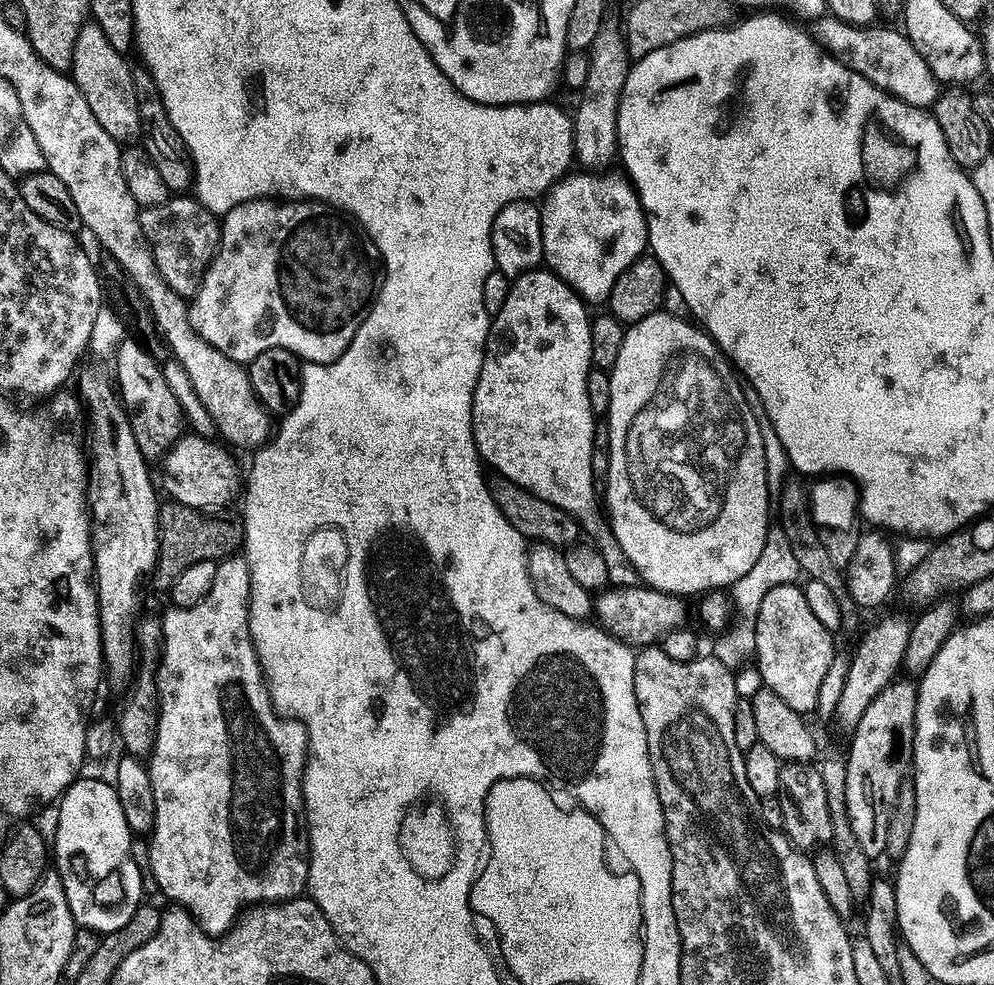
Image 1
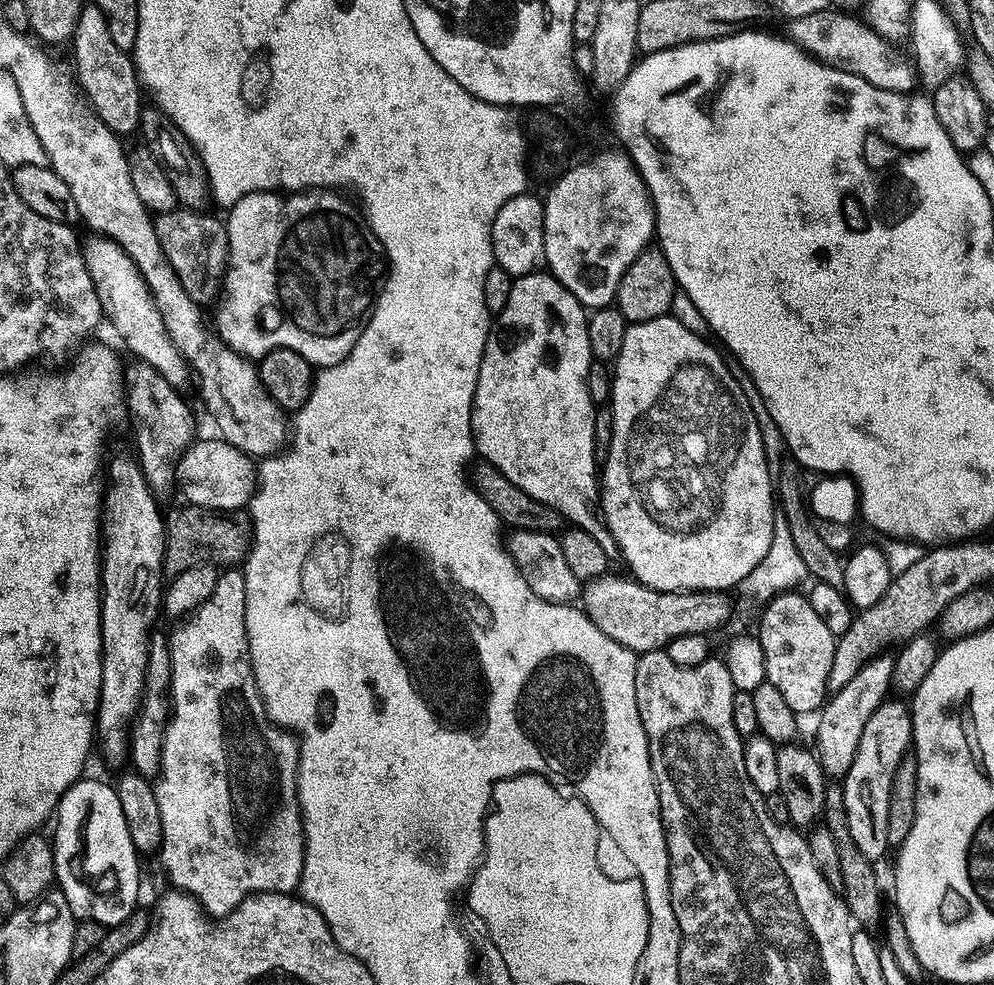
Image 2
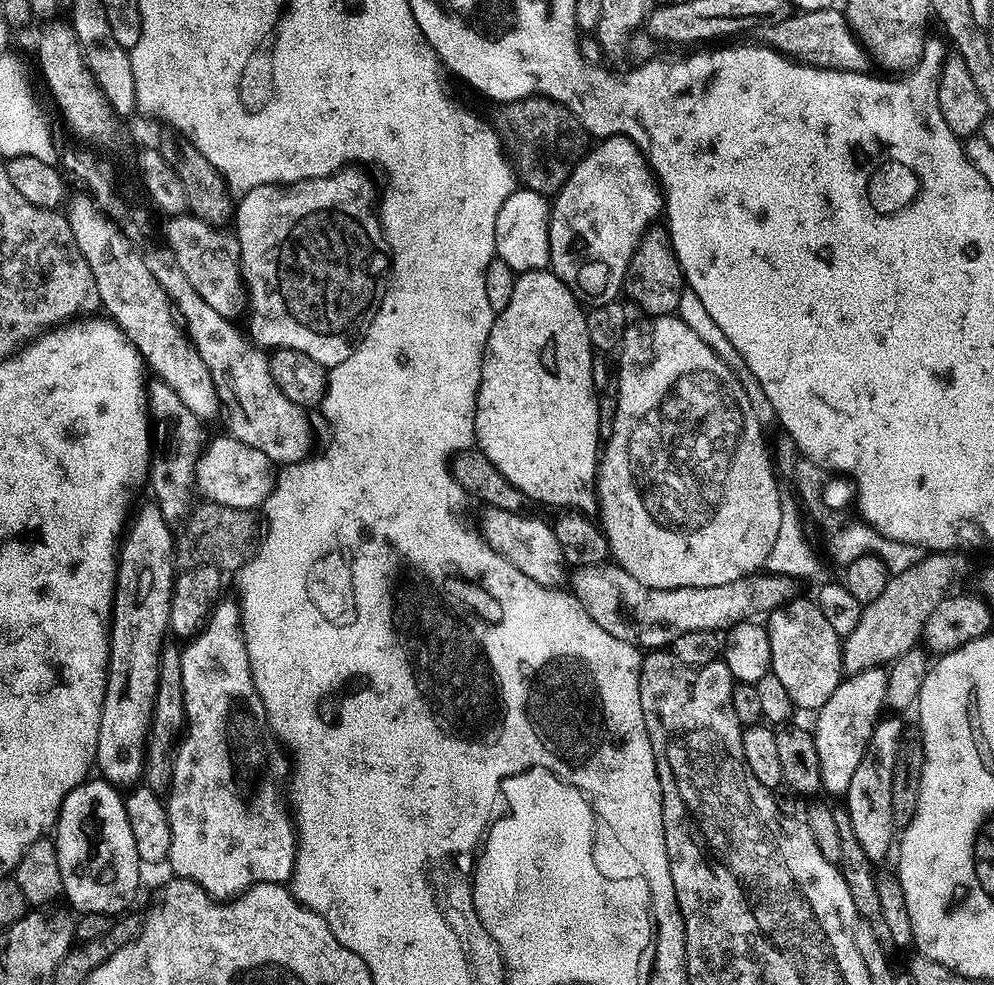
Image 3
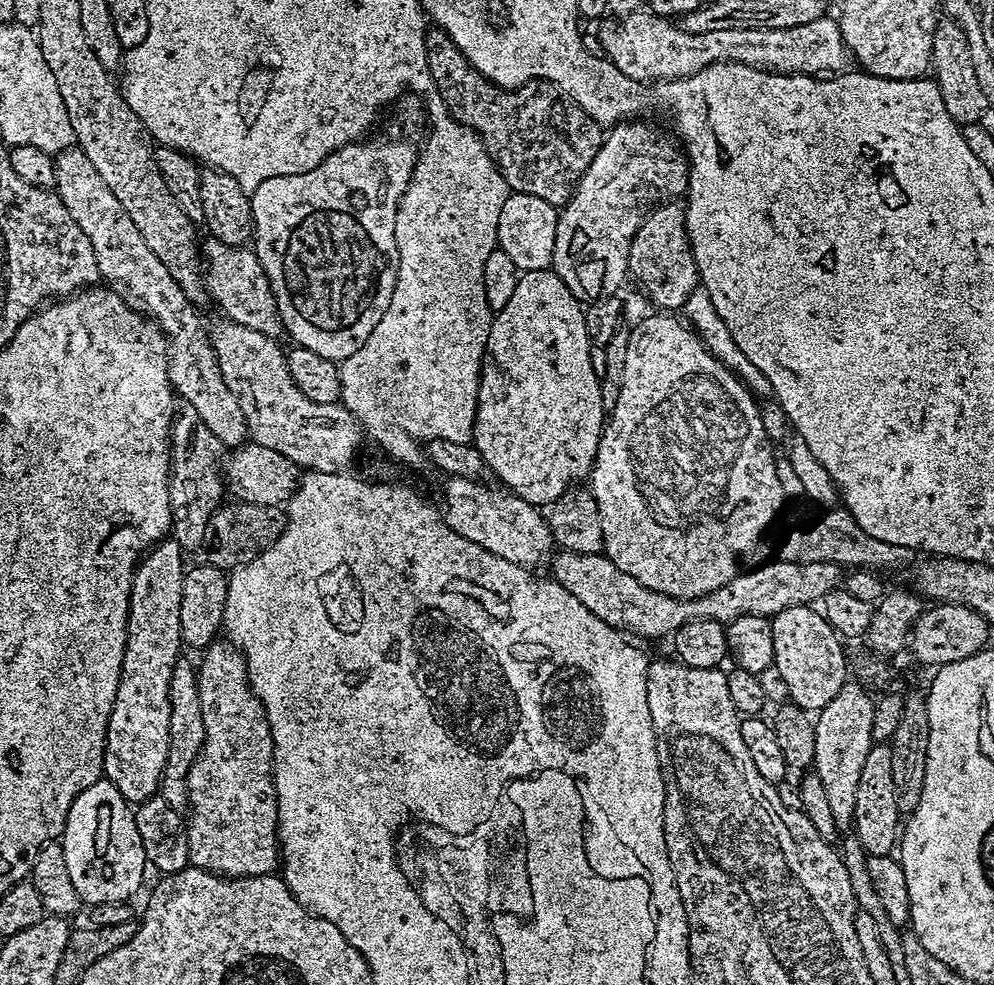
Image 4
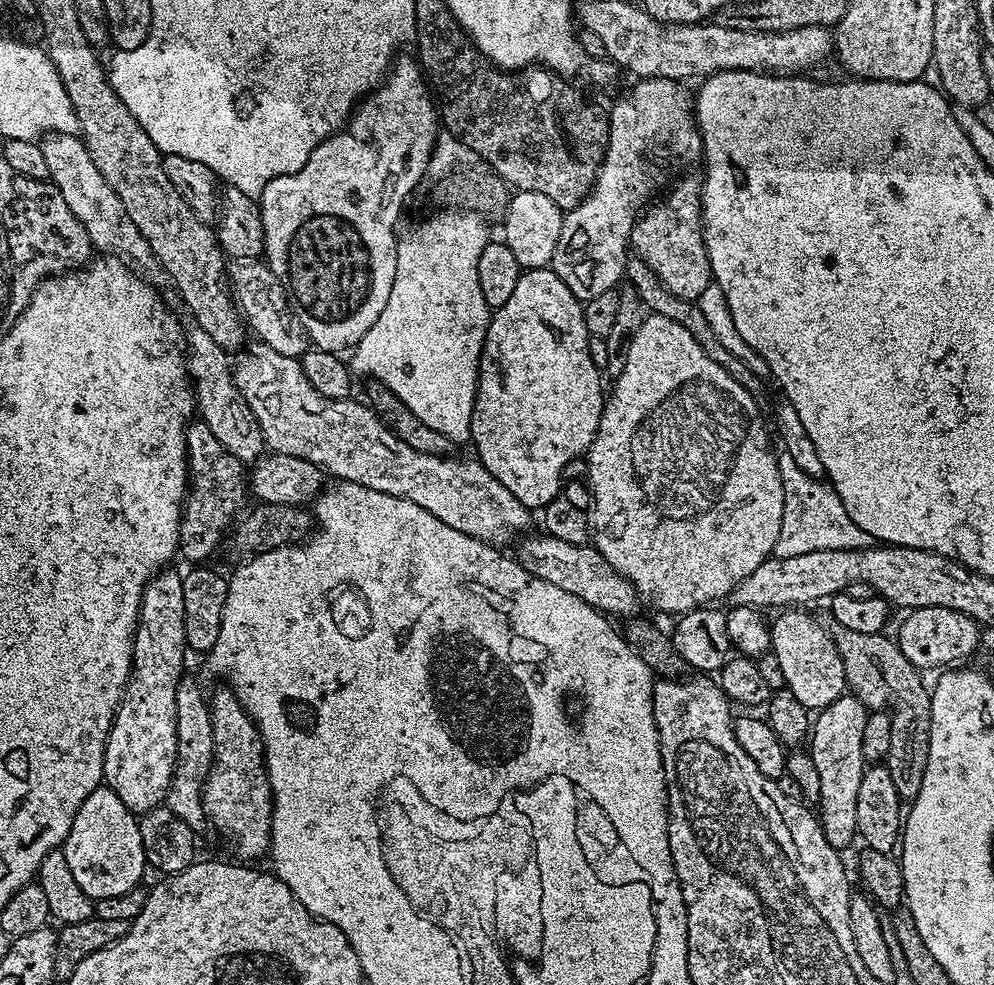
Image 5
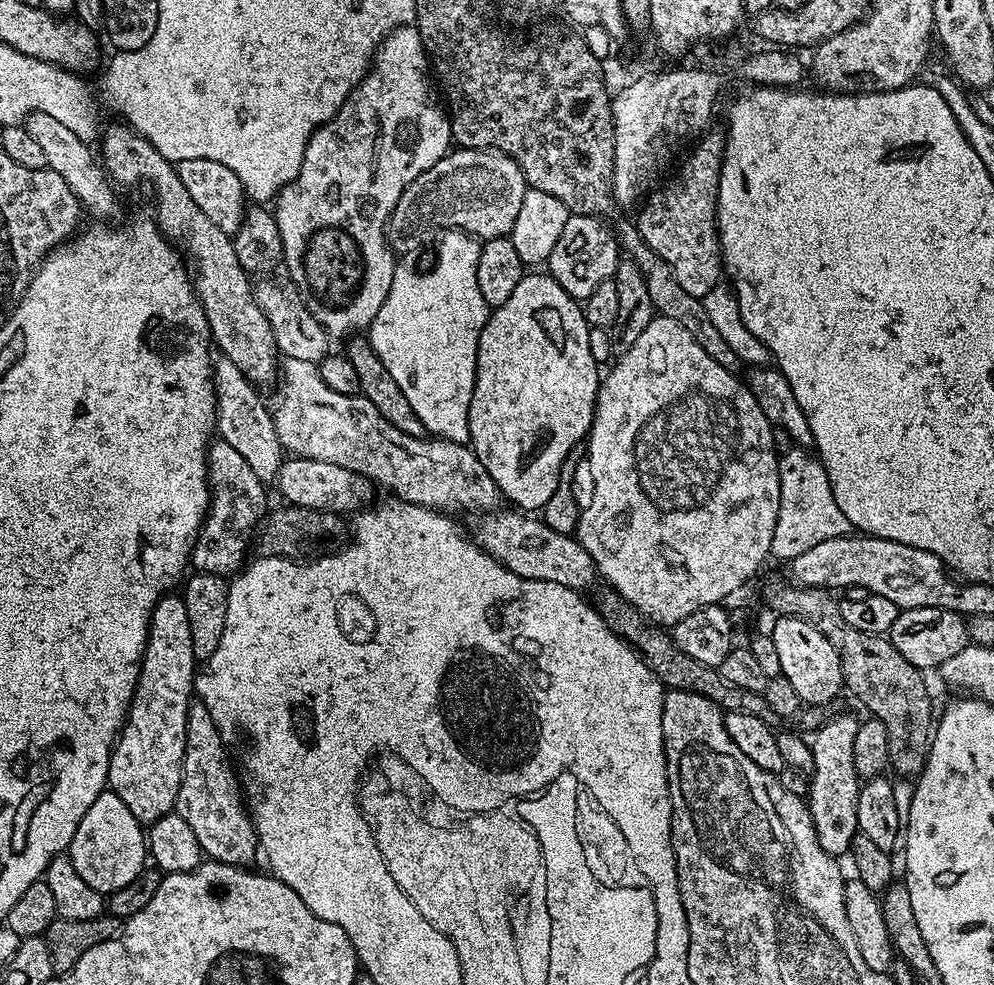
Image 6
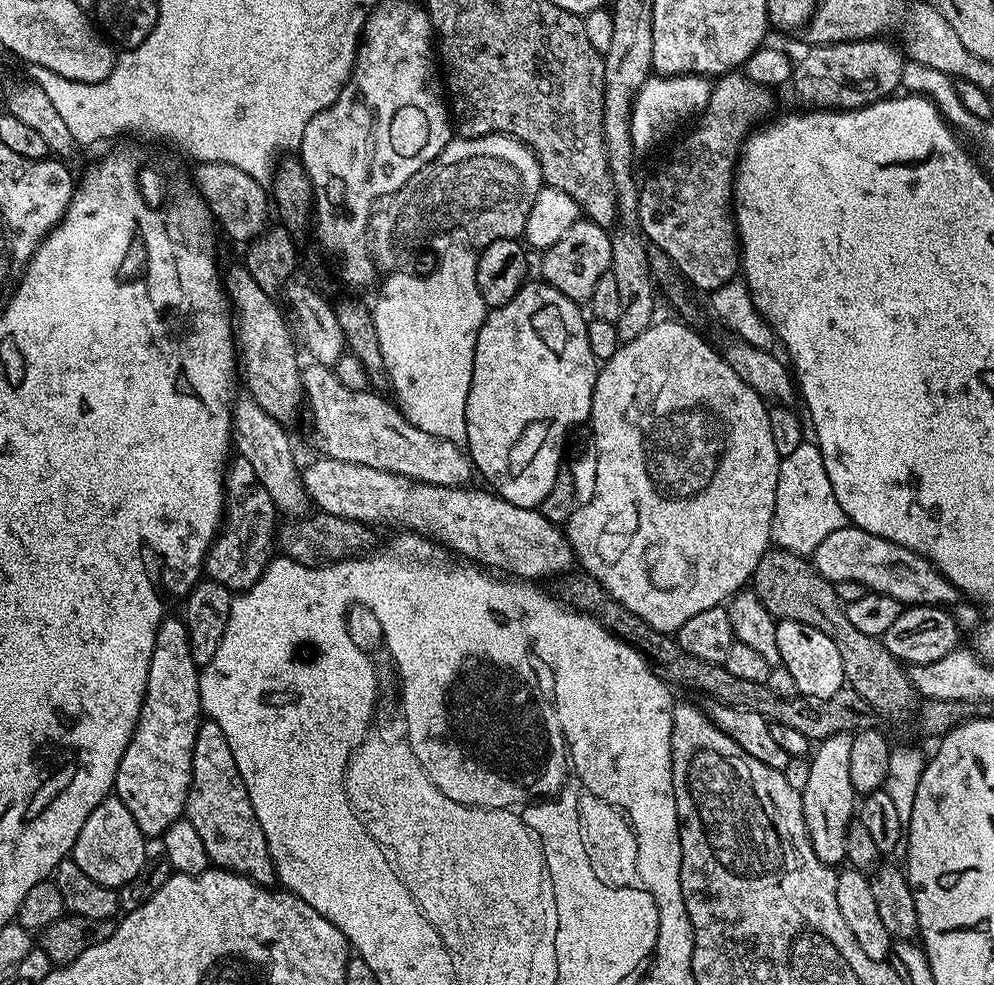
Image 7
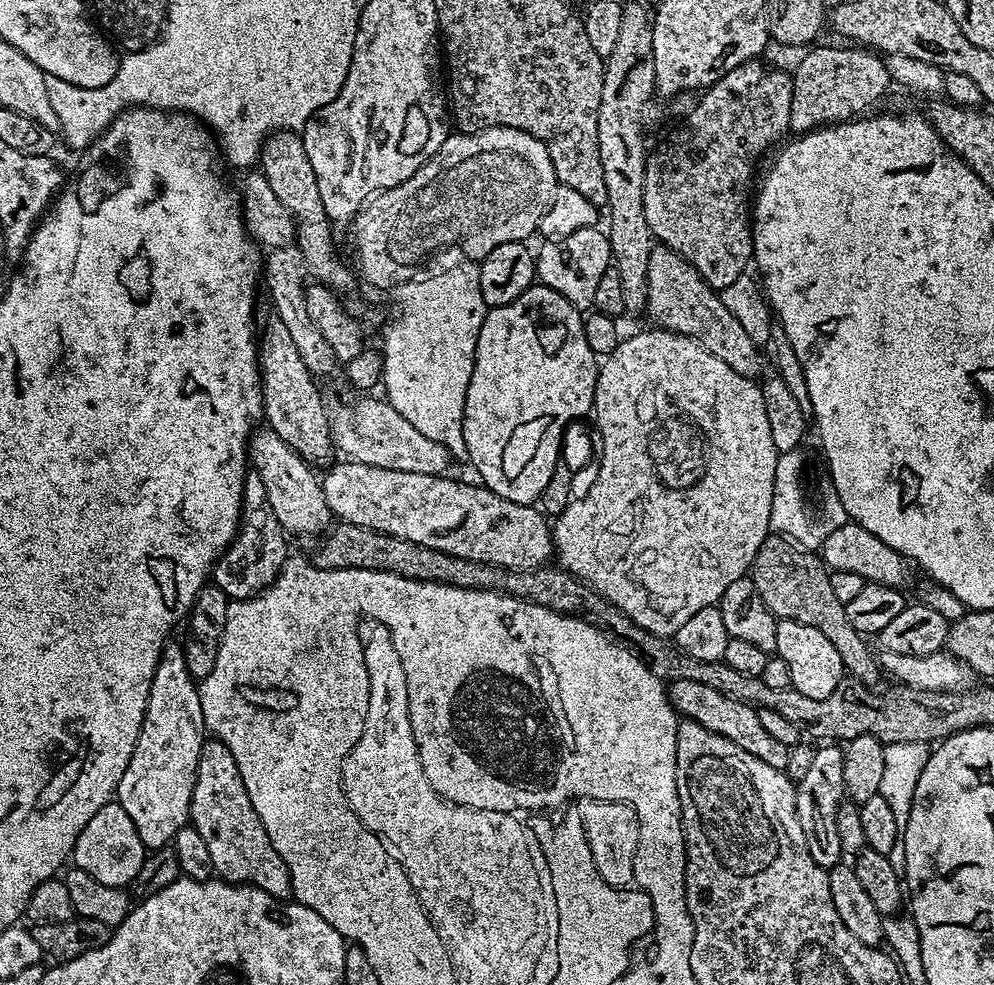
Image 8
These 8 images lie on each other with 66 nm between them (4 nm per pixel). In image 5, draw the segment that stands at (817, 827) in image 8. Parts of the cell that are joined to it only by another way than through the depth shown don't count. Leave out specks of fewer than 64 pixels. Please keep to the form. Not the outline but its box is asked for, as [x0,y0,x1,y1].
[810,694,869,850]

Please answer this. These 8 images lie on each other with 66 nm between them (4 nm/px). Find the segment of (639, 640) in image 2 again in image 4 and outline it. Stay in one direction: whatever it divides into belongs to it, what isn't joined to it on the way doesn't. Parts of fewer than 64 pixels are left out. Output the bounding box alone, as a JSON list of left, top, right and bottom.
[551,551,842,640]

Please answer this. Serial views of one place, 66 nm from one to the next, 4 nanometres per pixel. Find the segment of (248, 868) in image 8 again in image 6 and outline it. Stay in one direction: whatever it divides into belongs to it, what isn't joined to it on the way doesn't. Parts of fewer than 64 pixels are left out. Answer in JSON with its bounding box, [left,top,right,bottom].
[174,702,258,866]

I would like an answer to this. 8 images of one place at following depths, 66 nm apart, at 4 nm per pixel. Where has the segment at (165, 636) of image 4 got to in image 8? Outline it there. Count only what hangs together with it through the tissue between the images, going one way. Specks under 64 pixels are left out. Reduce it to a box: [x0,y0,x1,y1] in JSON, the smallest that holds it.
[115,643,206,850]

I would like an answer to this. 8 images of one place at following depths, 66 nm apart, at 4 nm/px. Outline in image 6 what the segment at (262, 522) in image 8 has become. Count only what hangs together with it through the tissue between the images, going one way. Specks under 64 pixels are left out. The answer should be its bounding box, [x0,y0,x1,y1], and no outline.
[190,438,269,578]

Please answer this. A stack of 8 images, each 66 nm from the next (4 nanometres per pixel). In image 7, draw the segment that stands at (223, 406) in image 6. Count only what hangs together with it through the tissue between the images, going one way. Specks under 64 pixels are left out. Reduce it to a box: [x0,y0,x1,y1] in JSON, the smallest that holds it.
[232,398,310,518]

